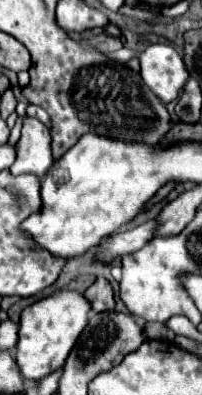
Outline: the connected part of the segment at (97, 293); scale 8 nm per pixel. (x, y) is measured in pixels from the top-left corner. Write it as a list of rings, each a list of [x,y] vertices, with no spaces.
[[[97,278],[85,292],[85,296],[91,300],[95,312],[103,310],[113,310],[115,308],[115,298],[113,298],[113,288],[107,278]]]

